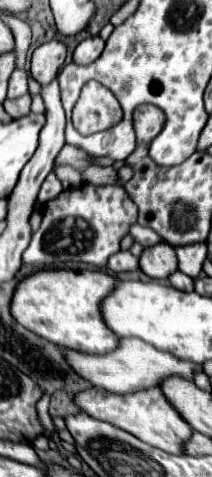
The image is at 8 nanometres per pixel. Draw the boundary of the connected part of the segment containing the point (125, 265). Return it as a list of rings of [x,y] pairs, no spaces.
[[[119,251],[109,259],[107,267],[117,273],[119,271],[135,271],[135,269],[139,269],[139,259],[135,255],[131,255],[129,251]]]

